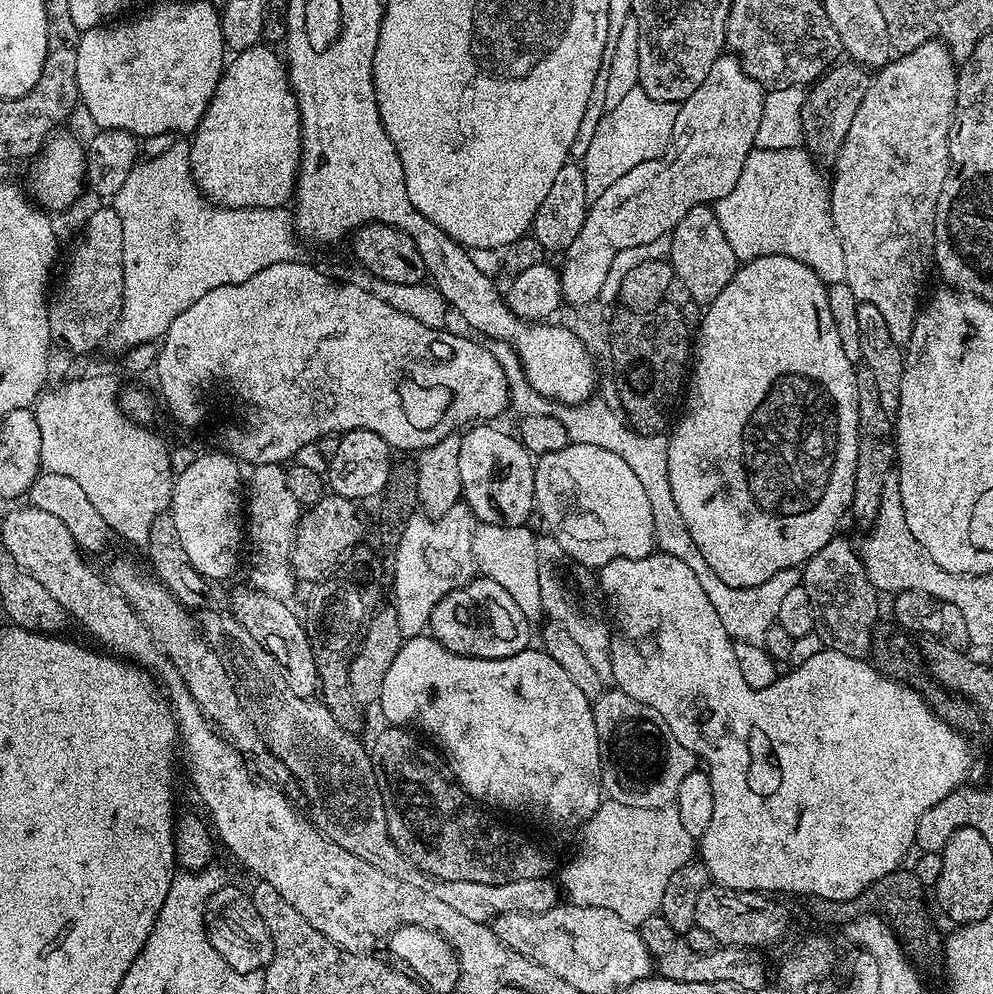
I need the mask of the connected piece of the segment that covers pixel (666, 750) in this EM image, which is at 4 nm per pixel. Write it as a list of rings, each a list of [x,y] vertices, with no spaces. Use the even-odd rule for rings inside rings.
[[[612,686],[603,692],[592,706],[594,726],[598,730],[598,754],[600,755],[600,786],[607,799],[617,800],[626,806],[643,808],[666,808],[675,801],[678,786],[682,786],[686,776],[697,771],[698,758],[666,726],[666,718],[658,710],[630,698],[630,694]]]

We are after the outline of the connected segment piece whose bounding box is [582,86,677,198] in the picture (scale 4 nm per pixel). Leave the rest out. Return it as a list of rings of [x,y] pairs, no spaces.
[[[637,86],[626,94],[626,98],[622,98],[622,102],[618,102],[618,106],[614,106],[614,110],[605,112],[582,159],[586,194],[590,198],[598,197],[610,190],[610,186],[614,186],[622,174],[630,174],[634,166],[642,166],[642,162],[663,156],[674,134],[676,109],[677,105],[658,102]]]

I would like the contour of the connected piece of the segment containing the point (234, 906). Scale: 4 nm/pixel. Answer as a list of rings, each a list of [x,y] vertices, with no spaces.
[[[229,882],[225,888],[220,888],[206,902],[204,911],[204,927],[208,930],[208,941],[222,954],[222,958],[230,967],[239,972],[255,972],[268,967],[270,958],[274,954],[274,942],[270,938],[270,930],[266,930],[266,922],[262,922],[262,914],[258,914],[251,895],[240,888],[235,888],[235,883]]]

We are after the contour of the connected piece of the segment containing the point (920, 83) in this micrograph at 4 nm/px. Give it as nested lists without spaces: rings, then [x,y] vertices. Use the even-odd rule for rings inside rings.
[[[939,39],[926,41],[917,49],[897,55],[871,77],[866,98],[850,122],[850,130],[836,155],[836,173],[830,176],[833,224],[846,262],[843,283],[854,290],[857,301],[875,306],[886,322],[894,342],[907,345],[914,330],[916,313],[922,307],[920,291],[924,275],[933,263],[934,218],[938,194],[946,178],[950,146],[948,135],[956,105],[957,61]]]

